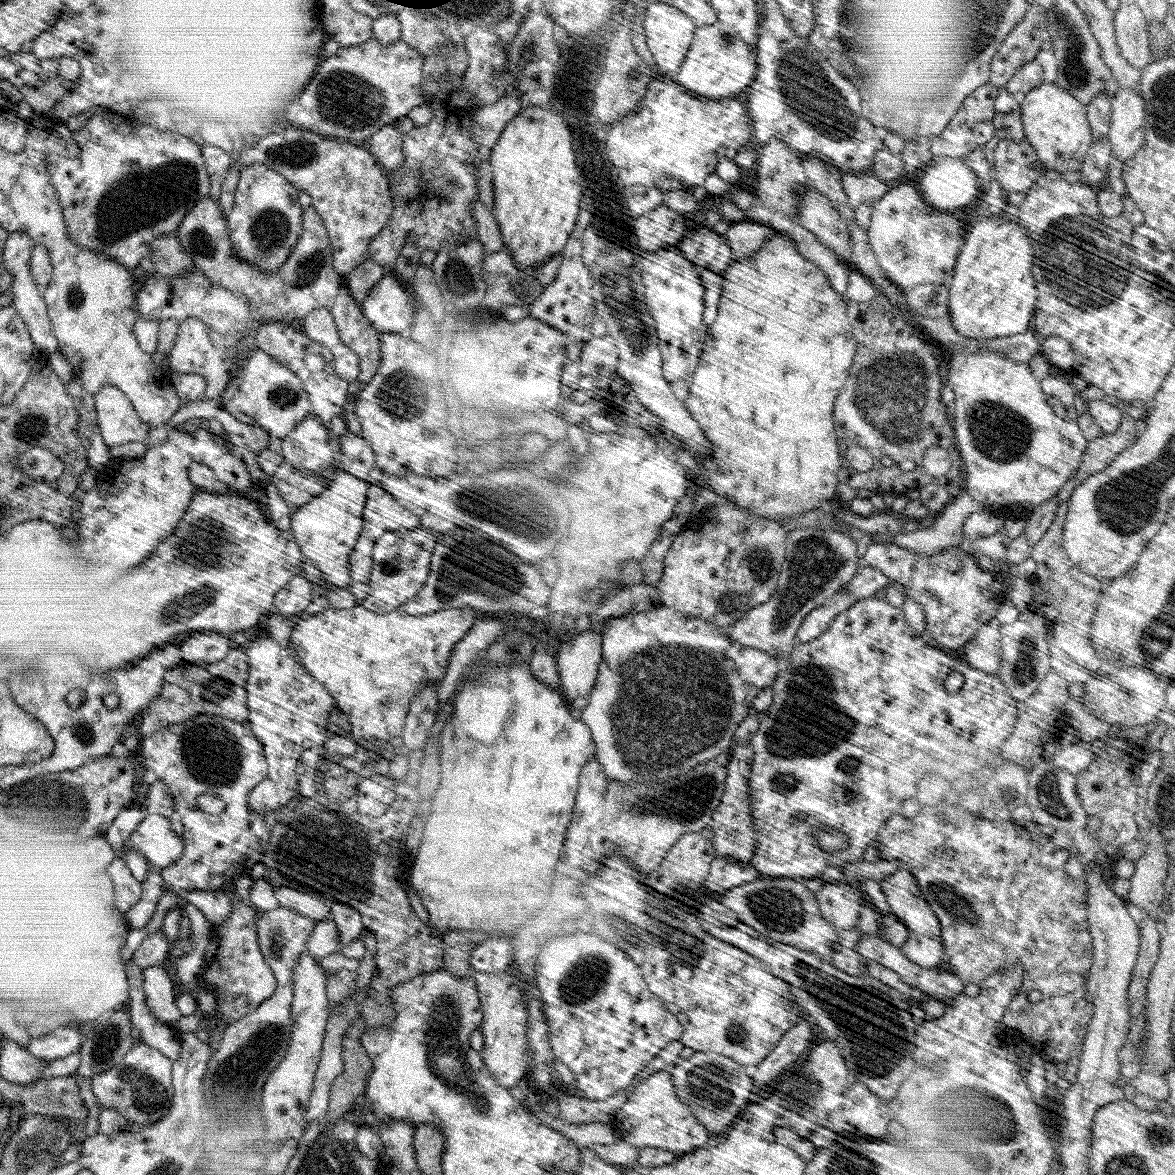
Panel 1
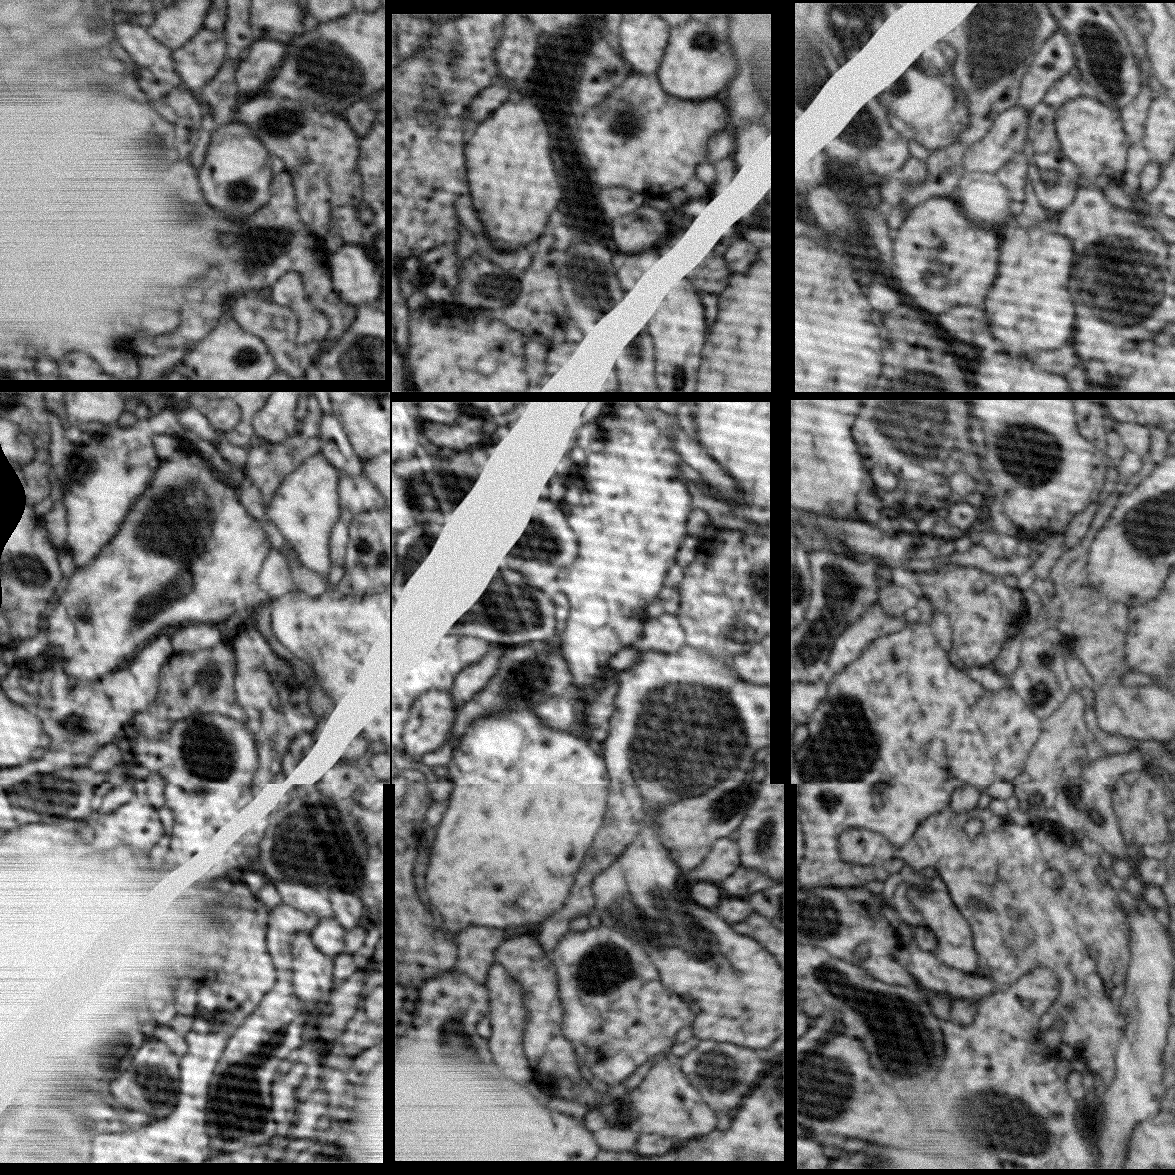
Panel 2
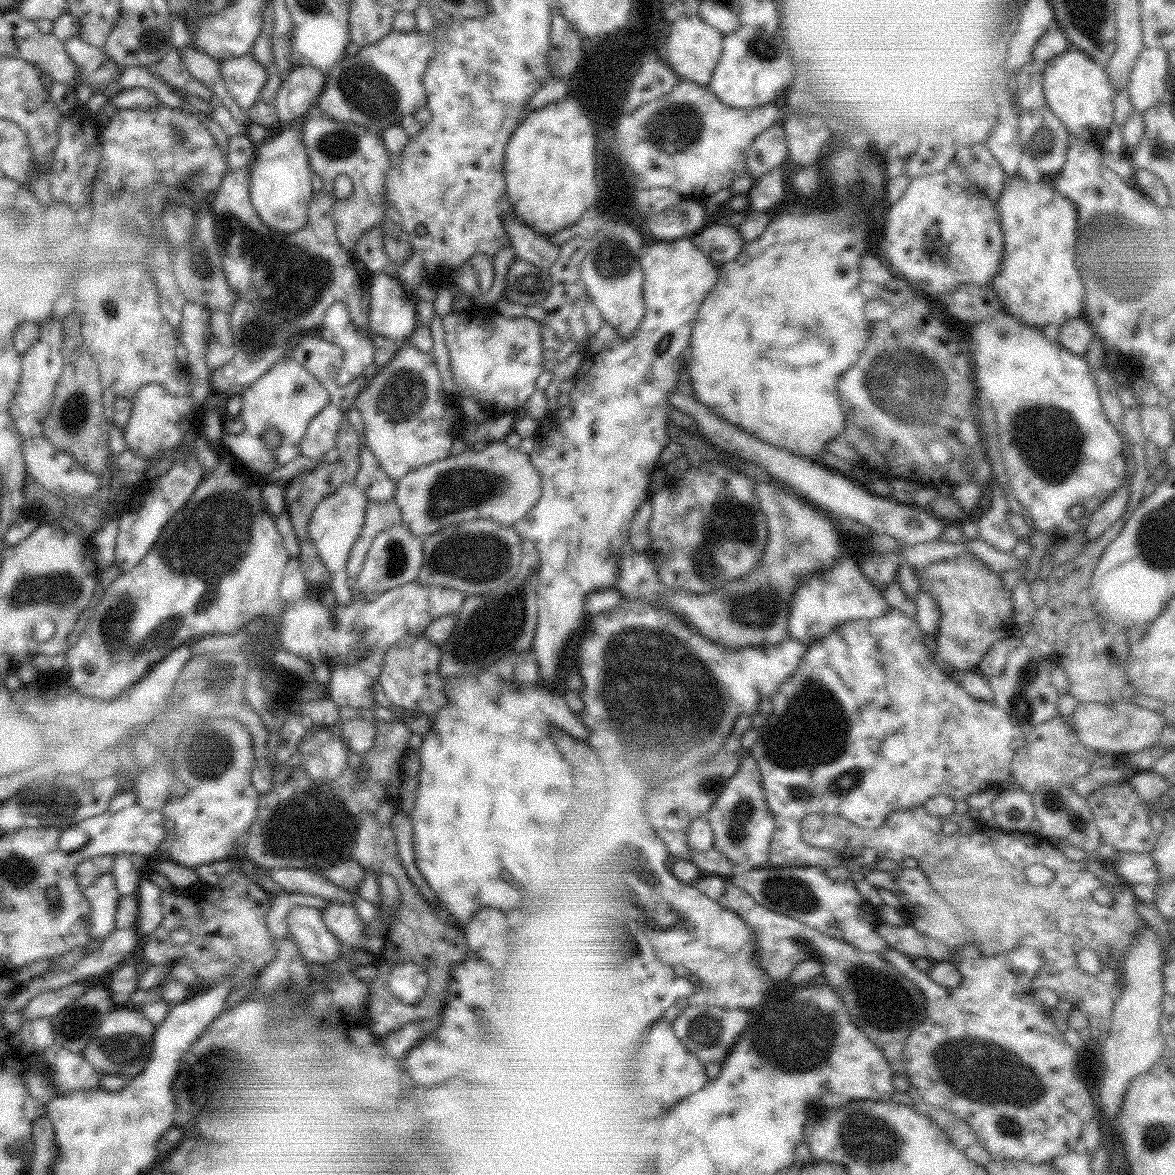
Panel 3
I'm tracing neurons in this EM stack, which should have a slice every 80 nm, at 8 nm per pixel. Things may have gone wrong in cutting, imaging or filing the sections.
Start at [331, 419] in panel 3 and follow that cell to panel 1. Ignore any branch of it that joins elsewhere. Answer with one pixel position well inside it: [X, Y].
[307, 448]

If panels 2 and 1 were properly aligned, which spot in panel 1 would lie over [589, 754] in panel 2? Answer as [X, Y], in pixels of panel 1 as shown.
[576, 722]

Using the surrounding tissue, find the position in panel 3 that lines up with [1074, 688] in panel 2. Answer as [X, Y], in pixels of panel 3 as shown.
[1058, 705]

